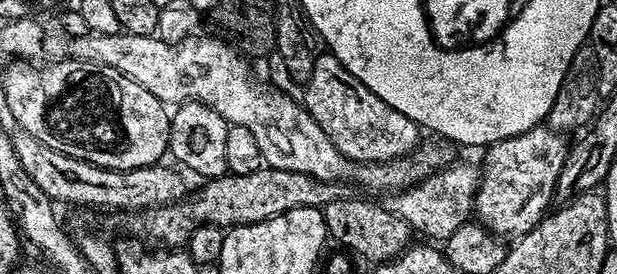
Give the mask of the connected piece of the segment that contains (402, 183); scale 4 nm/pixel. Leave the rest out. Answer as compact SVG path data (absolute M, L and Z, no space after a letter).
M118 32L114 35L102 35L101 33L83 33L81 37L71 38L71 56L78 61L89 61L106 67L114 67L117 75L126 79L134 79L138 87L146 87L150 95L154 95L165 103L183 103L185 101L201 101L206 103L222 119L226 119L229 125L247 127L254 134L254 140L258 142L258 148L264 156L264 164L270 169L281 169L282 171L302 171L302 175L310 175L314 179L323 181L338 181L351 183L353 186L361 185L364 189L373 189L376 193L387 195L398 193L401 189L409 189L411 185L417 185L424 178L435 173L445 164L443 144L427 145L421 144L411 155L406 157L395 157L389 161L351 161L318 127L316 120L308 114L301 102L296 101L282 90L271 84L263 85L260 81L252 78L248 70L249 62L227 40L219 41L216 37L200 37L193 35L182 42L166 42L160 36L134 35L133 33Z

